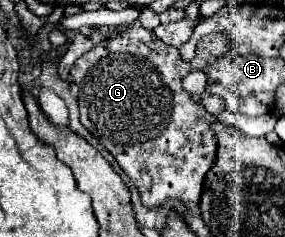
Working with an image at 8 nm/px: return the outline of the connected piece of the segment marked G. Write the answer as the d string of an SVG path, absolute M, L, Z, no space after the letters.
M130 27L116 37L102 39L72 65L70 79L80 87L82 125L134 181L146 207L156 207L166 199L200 201L204 175L216 159L218 141L210 129L216 117L192 101L182 87L182 77L190 71L206 69L234 47L236 41L232 37L212 33L200 39L194 61L186 63L176 47L166 45L152 31Z

